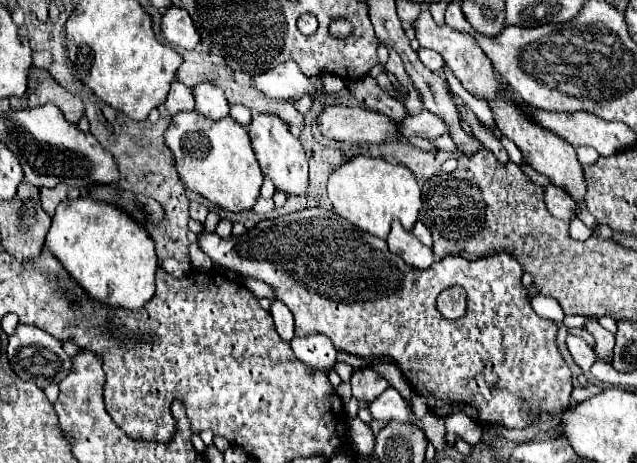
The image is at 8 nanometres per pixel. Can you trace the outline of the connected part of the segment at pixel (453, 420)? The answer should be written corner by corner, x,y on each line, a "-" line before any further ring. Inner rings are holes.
461,410
459,412
451,412
447,416
445,428
447,428
445,440
449,442
449,446
453,446
455,438
463,438
469,444
477,444
481,440
481,436
483,436
483,428

